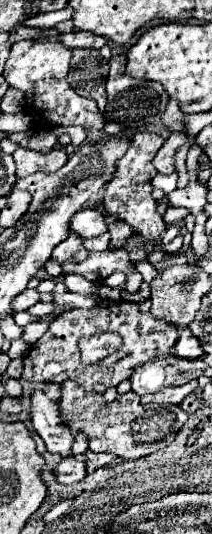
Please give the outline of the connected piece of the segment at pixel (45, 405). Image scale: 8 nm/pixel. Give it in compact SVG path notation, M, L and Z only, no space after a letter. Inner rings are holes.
M35 392L31 396L31 416L33 416L33 428L43 438L47 452L59 454L59 456L73 456L71 446L75 436L61 420L59 408L55 400L49 400L43 392Z

